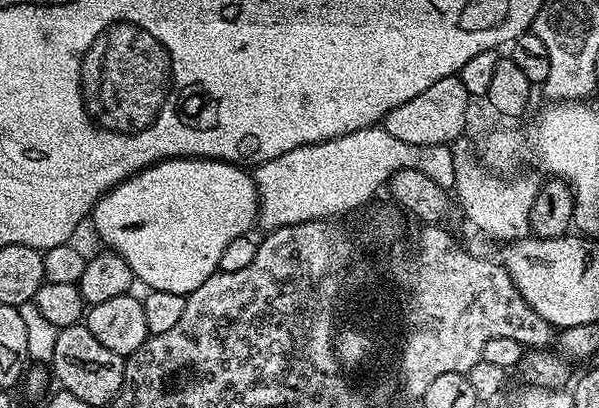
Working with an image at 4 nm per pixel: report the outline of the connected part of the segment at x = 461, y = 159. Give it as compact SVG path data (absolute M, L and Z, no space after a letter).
M459 148L453 150L453 164L455 184L452 189L456 201L461 201L461 210L475 229L482 230L489 238L498 238L501 244L515 242L530 233L529 217L531 204L535 204L538 179L500 178L497 174L488 174L467 151Z

